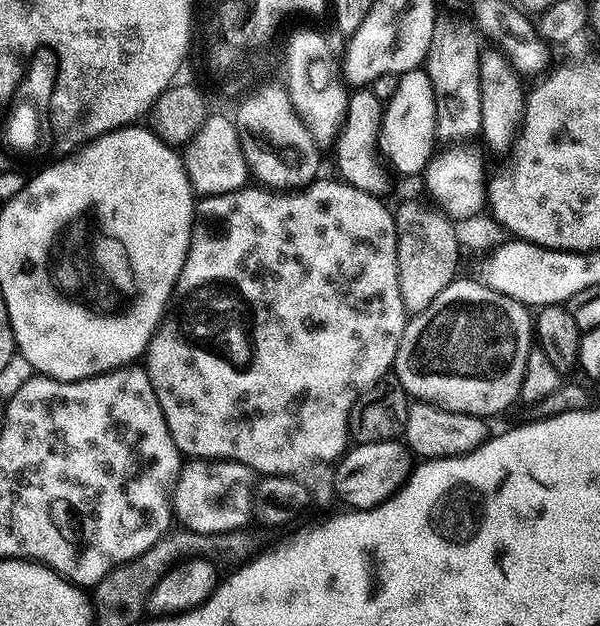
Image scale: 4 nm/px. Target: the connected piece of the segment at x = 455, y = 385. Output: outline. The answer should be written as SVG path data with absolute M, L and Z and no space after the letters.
M455 279L424 311L413 314L404 327L400 347L392 370L397 384L406 390L411 398L429 401L453 413L476 415L491 419L502 413L513 401L519 400L520 383L532 348L532 313L527 306L511 297L500 295L479 280Z

